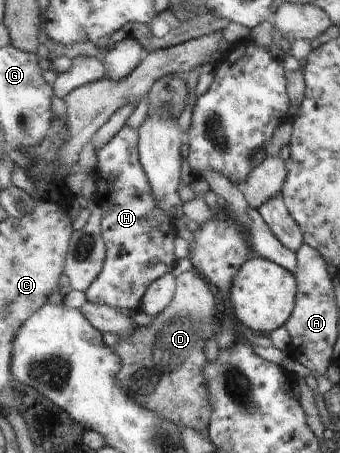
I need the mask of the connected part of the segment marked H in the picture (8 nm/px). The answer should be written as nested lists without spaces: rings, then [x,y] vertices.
[[[123,127],[96,150],[98,165],[92,174],[96,180],[92,201],[102,210],[106,257],[85,294],[91,302],[121,310],[138,310],[149,284],[167,274],[175,264],[173,238],[177,226],[155,198],[154,188],[142,168],[138,141],[138,130]]]

